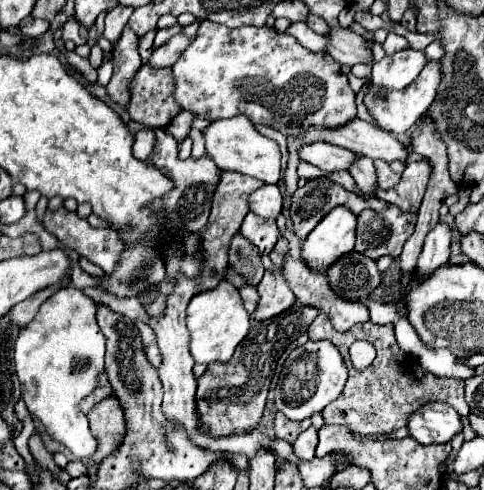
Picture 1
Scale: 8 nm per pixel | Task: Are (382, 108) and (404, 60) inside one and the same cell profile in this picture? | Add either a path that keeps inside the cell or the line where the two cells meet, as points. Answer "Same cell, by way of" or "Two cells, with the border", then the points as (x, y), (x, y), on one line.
Two cells, with the border (370, 86), (373, 87), (373, 91), (376, 94), (404, 89), (418, 77), (418, 74), (422, 73), (429, 60)

